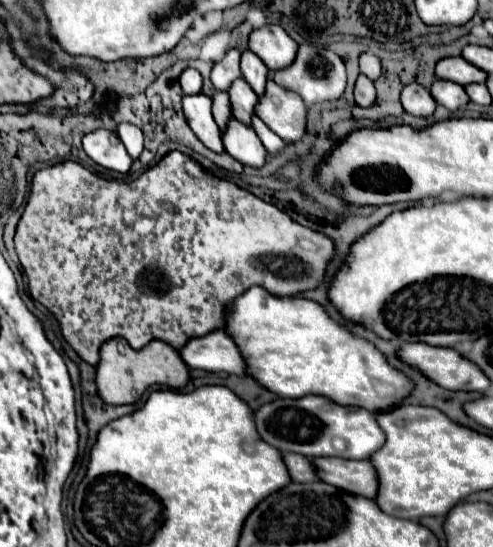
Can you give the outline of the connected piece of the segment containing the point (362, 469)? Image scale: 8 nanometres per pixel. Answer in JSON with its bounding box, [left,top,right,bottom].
[312,457,378,499]

